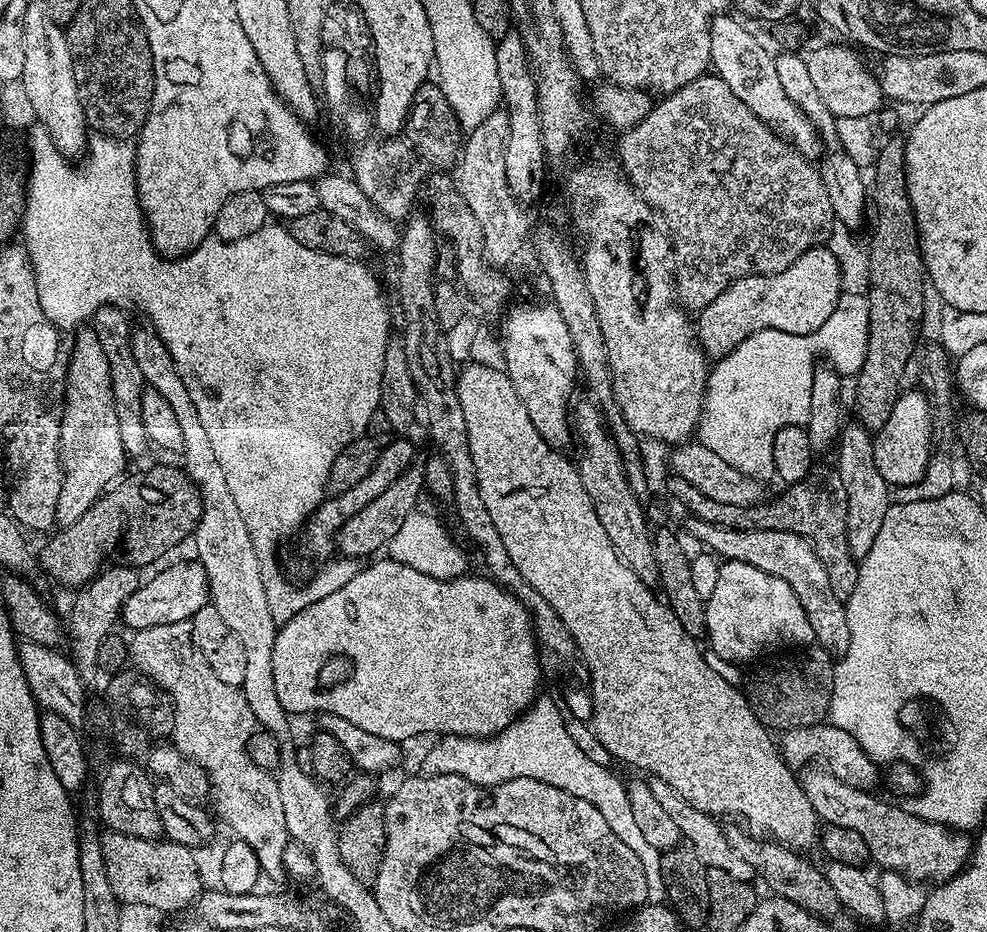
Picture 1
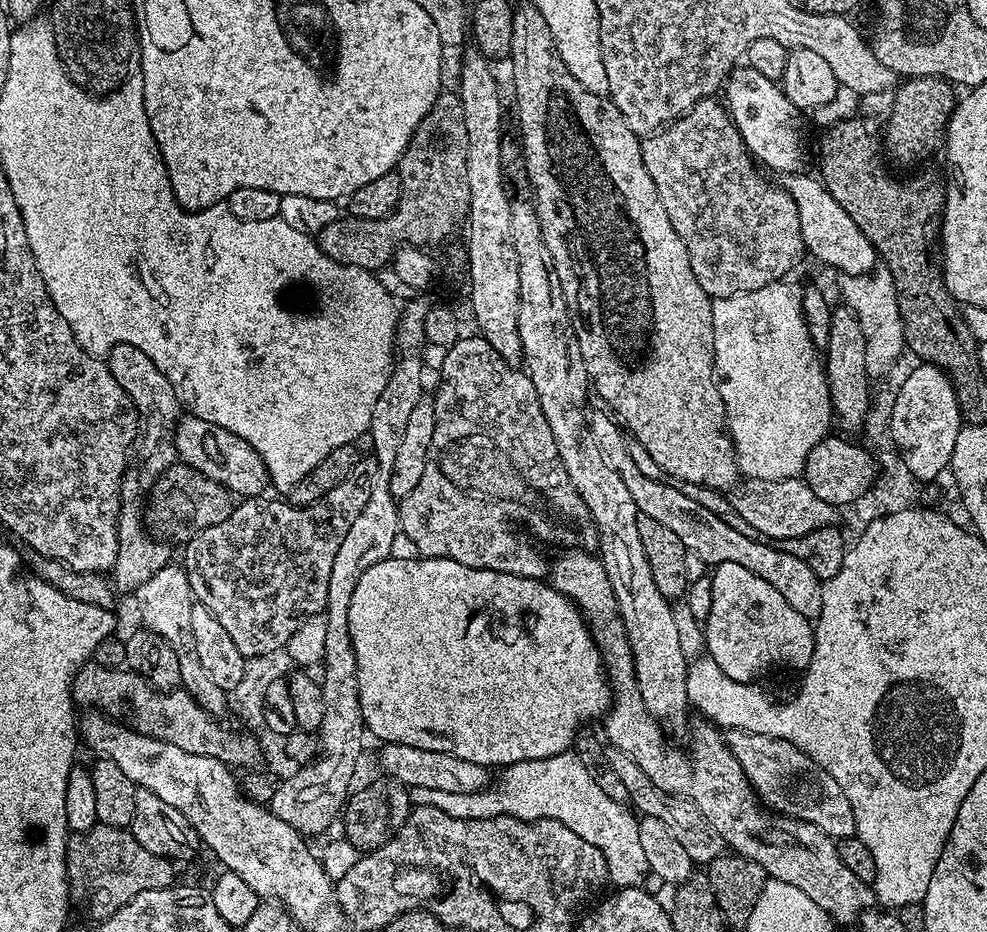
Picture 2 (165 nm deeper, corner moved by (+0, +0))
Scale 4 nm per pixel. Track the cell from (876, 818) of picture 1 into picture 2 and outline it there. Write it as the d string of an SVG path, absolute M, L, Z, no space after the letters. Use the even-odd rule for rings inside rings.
M737 728L727 729L726 739L729 750L734 754L734 758L738 758L757 797L773 813L810 822L833 838L856 835L854 814L846 794L842 794L838 782L834 782L828 771L818 766L814 758L798 750L798 746L785 740L766 738L766 734L750 734Z

